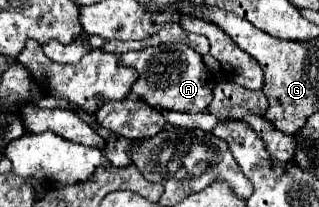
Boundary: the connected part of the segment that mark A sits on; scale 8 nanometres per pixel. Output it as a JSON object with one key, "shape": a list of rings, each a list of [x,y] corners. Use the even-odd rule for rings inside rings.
{"shape":[[[164,43],[160,47],[146,47],[140,51],[128,51],[122,55],[122,63],[138,71],[138,81],[132,85],[132,93],[148,105],[160,105],[164,111],[200,113],[212,103],[212,89],[216,85],[214,73],[204,65],[198,55],[186,43]]]}

